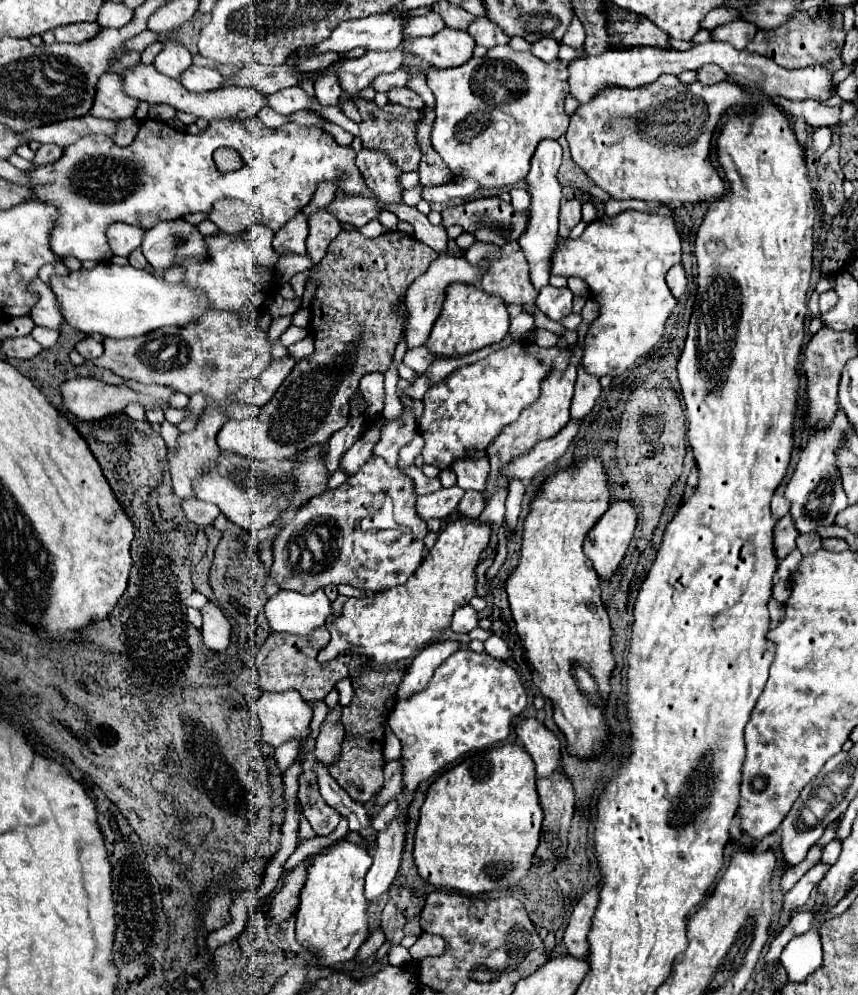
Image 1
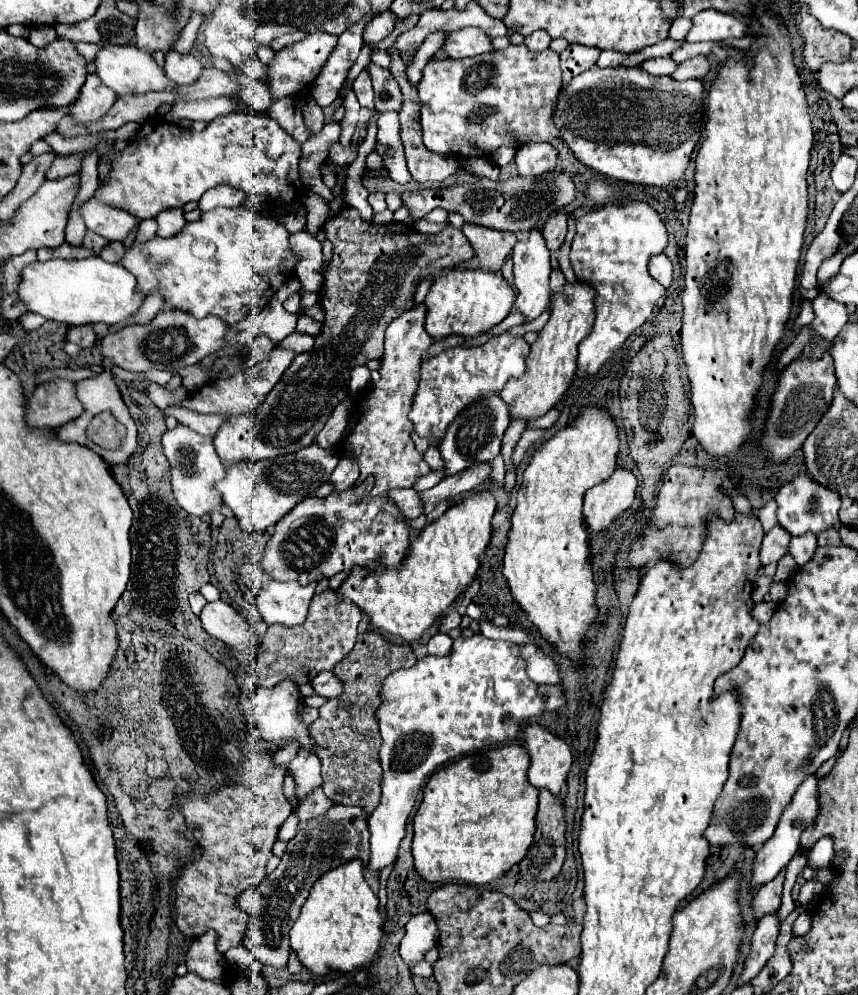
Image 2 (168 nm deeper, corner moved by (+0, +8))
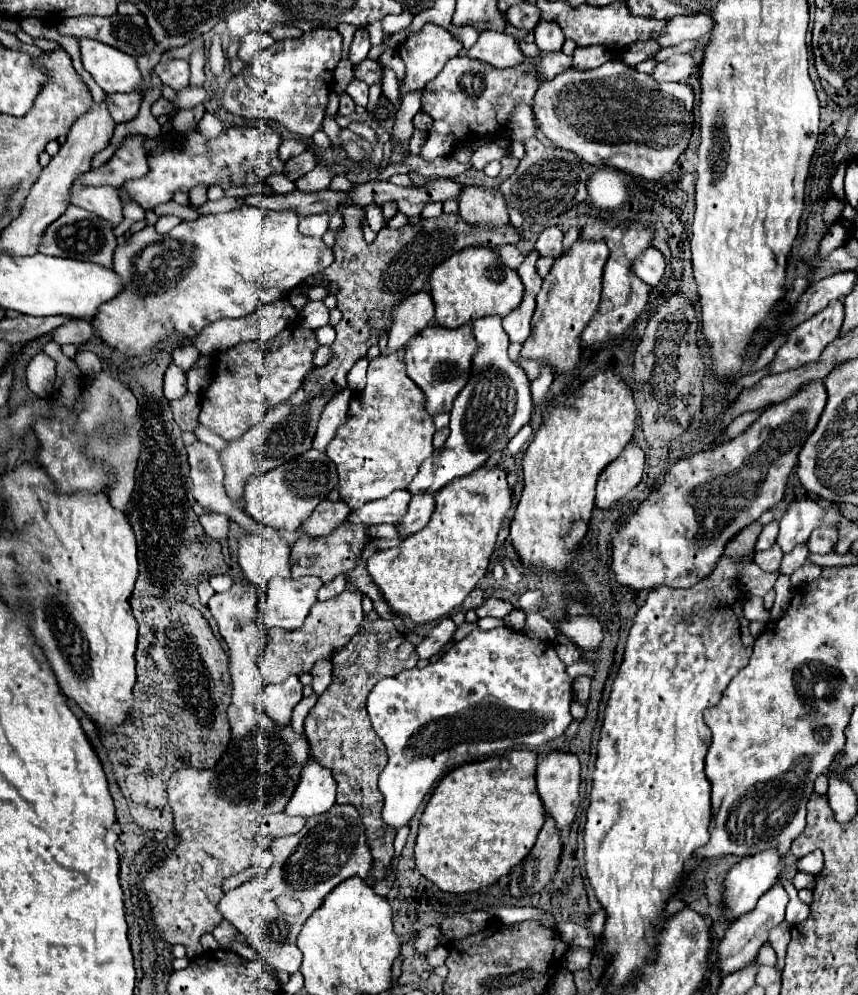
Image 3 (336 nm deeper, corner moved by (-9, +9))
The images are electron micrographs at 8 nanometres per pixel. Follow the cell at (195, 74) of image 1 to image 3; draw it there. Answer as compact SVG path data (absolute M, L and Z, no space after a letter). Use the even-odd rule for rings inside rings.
M186 59L160 61L154 69L156 75L162 79L162 83L170 85L172 89L184 89L190 83L190 65Z

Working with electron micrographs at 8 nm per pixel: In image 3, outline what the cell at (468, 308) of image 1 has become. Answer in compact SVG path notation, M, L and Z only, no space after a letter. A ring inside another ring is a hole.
M468 247L434 269L434 275L430 275L430 295L436 305L434 325L454 329L490 315L506 317L522 303L524 285L516 271L498 259L496 251L488 247Z

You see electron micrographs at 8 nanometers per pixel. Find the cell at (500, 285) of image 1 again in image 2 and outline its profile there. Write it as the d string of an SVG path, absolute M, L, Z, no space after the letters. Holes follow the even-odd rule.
M463 224L463 234L471 242L471 246L477 252L477 258L481 262L483 270L501 270L505 256L515 246L515 234L513 232L499 232L477 224Z

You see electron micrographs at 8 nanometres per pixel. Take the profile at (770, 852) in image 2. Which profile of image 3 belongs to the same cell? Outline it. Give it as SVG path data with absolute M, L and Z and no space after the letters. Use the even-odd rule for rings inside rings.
M768 849L750 857L744 857L736 863L726 879L726 905L732 919L748 913L756 907L762 893L766 893L780 877L786 867L786 859L778 851Z

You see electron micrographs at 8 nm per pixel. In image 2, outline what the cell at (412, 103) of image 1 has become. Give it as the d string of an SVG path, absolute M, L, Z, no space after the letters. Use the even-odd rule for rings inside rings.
M367 64L365 70L371 76L373 82L373 92L375 92L375 110L387 112L387 110L399 110L401 108L401 90L397 88L397 82L393 80L391 72L377 66L377 64Z

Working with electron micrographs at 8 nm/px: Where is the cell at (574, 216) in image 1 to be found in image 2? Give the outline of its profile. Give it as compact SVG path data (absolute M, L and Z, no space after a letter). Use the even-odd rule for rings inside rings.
M561 212L561 214L555 214L551 216L543 228L541 228L541 234L545 238L545 244L551 252L557 252L565 240L565 234L567 234L567 216Z

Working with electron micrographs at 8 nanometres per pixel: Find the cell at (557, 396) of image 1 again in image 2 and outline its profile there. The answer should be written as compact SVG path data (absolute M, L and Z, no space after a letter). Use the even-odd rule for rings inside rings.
M579 280L575 286L565 284L565 290L557 292L549 300L549 320L537 332L537 340L531 344L527 370L521 378L511 378L501 390L501 398L509 404L513 418L533 420L551 410L571 386L577 370L577 346L591 334L595 320L595 290L589 282Z

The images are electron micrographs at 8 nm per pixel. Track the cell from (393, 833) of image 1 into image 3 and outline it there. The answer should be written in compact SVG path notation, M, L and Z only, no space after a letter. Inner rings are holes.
M508 627L490 631L474 629L436 663L428 663L424 669L414 667L402 671L396 677L386 677L374 685L366 709L374 731L382 737L388 751L388 765L382 769L378 781L384 795L382 819L386 827L396 831L408 825L430 787L446 773L446 769L516 747L536 749L542 743L560 737L572 723L572 679L564 669L566 665L558 659L552 643L528 639L524 633Z

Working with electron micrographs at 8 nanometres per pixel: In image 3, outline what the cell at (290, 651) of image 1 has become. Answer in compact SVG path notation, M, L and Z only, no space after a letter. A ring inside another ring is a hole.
M344 589L334 599L314 603L310 615L306 617L300 629L282 631L280 627L276 627L266 631L266 645L262 649L262 659L260 659L260 671L264 683L282 683L290 675L310 673L314 663L322 659L332 659L338 651L342 651L342 647L350 643L354 633L358 633L362 621L364 621L364 611L362 611L360 593Z

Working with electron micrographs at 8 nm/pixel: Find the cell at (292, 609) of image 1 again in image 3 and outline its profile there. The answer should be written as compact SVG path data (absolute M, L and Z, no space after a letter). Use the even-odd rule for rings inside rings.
M274 577L268 583L266 599L260 605L258 623L264 629L282 627L294 631L302 627L306 615L316 603L316 593L322 587L320 579L302 577L302 579L282 579Z

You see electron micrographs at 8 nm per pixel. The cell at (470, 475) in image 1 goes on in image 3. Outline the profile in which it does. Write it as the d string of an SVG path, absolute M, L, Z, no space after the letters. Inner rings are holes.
M436 493L412 497L412 501L408 505L408 513L404 515L404 519L398 525L402 535L412 535L430 521L430 515L434 513L434 497L436 497Z

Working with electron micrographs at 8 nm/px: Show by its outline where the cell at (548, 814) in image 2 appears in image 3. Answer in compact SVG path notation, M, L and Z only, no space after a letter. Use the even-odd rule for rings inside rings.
M546 815L546 823L526 861L518 863L510 873L510 893L528 897L542 891L556 875L562 855L562 839L554 827L554 819Z

